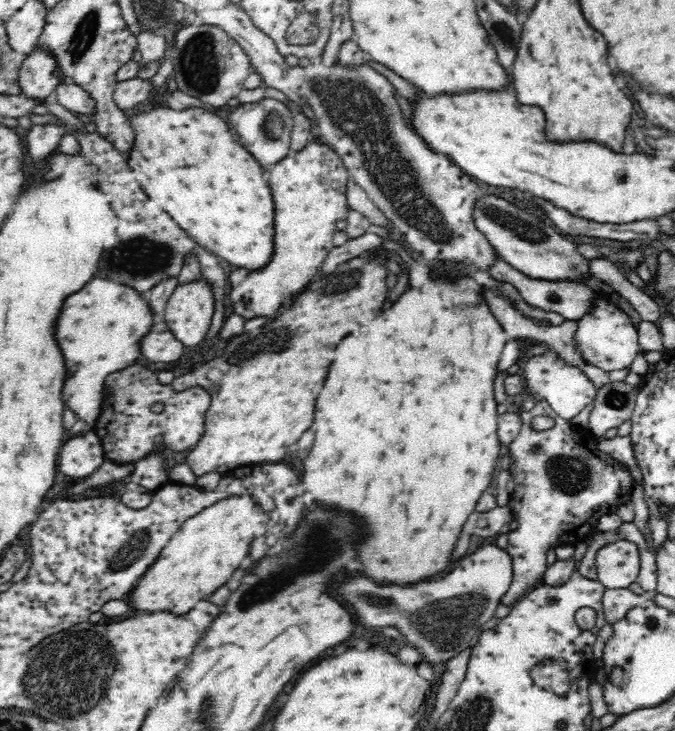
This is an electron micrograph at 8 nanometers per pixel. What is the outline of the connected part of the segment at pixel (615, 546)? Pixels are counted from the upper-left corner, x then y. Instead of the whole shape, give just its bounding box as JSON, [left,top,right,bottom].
[595,538,640,589]

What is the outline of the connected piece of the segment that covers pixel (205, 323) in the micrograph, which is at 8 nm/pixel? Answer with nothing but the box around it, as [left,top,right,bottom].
[162,277,214,346]

